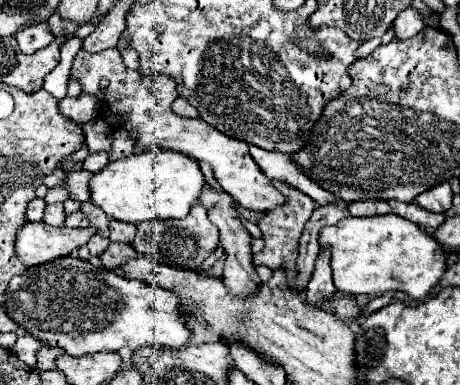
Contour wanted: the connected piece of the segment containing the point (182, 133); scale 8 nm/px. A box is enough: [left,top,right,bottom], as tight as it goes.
[72,49,286,213]

